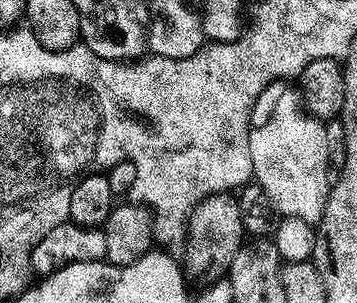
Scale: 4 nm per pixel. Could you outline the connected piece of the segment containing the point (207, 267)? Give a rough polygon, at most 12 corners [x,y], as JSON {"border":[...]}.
{"border":[[232,193],[187,216],[183,273],[222,281],[246,238]]}

